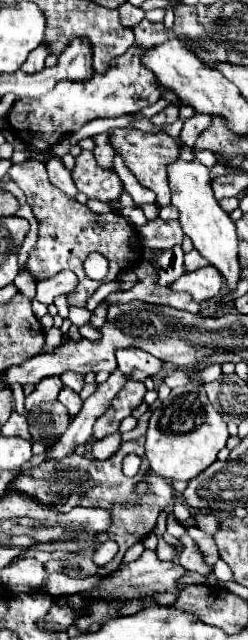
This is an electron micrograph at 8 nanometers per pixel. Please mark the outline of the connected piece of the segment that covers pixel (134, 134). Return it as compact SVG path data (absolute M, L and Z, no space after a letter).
M129 128L111 130L111 144L117 152L121 152L127 168L135 174L139 184L157 194L157 204L169 206L171 204L171 190L169 190L169 180L167 180L167 166L171 162L179 160L181 146L165 132L141 132L141 130L129 130Z

